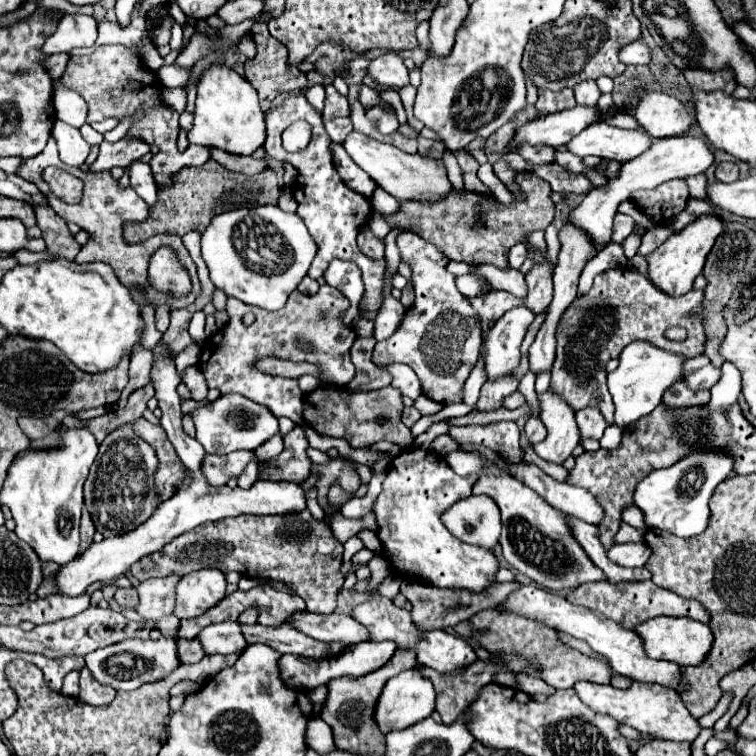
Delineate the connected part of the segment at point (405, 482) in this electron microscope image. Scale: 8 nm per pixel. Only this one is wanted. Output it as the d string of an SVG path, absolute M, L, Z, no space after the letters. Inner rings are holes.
M405 451L391 461L383 491L373 503L373 513L379 523L379 539L383 545L383 555L401 579L429 581L437 587L467 589L471 593L483 593L495 583L499 571L499 561L489 549L481 549L461 539L453 537L443 521L441 513L449 509L459 499L471 495L473 481L477 477L457 475L447 461L433 451Z

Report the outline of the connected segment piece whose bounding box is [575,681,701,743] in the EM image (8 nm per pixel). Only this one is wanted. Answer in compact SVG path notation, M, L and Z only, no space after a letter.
M579 681L575 685L577 695L585 705L589 705L595 713L617 717L619 723L631 725L643 735L665 739L665 741L687 741L693 743L695 737L701 733L699 721L689 713L681 697L667 687L651 685L651 683L633 683L629 689L617 689L611 685L597 685L589 681Z

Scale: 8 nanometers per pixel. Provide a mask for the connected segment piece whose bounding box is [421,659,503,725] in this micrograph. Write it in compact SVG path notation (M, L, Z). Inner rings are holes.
M477 659L473 665L469 665L461 673L437 673L433 669L421 667L423 675L429 677L435 685L437 711L445 725L453 723L457 715L463 709L467 709L469 701L477 697L477 689L481 689L481 685L491 683L499 665L503 665L501 659L495 659L491 663Z

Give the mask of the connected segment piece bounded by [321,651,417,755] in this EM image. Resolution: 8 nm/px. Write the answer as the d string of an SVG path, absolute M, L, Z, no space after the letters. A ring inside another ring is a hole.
M395 651L395 655L381 669L365 677L337 677L337 681L329 681L329 695L323 703L321 719L331 727L335 747L359 755L381 755L385 751L385 739L381 737L381 729L377 729L377 723L373 721L373 709L377 707L377 697L385 687L385 681L405 669L411 669L413 665L417 665L413 651Z

